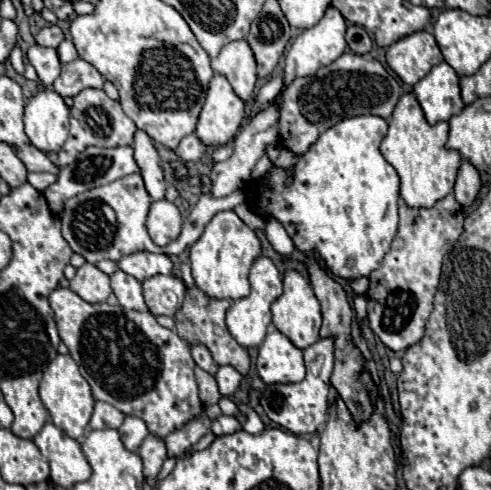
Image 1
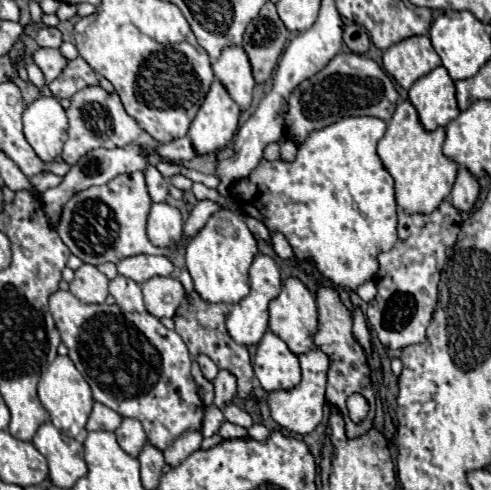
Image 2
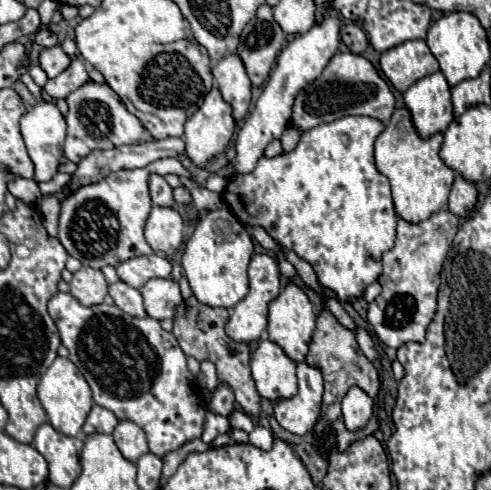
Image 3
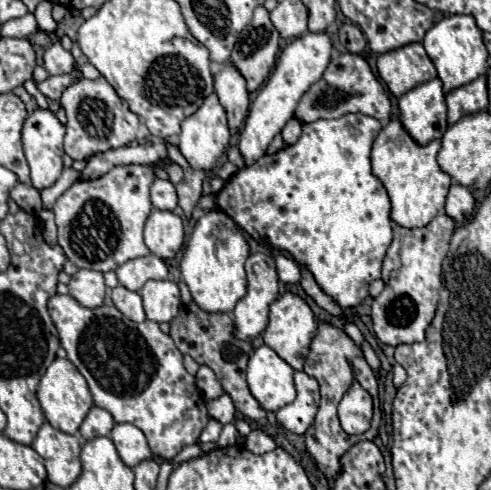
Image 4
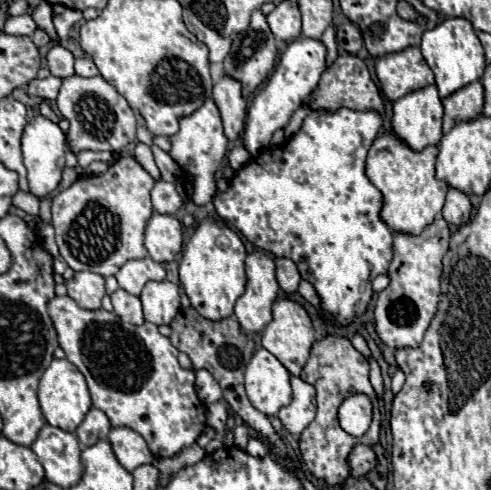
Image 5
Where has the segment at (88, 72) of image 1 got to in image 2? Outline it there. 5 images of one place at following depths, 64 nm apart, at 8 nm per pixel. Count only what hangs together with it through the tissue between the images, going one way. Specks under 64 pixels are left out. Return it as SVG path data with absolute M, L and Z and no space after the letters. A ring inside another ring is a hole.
M74 58L68 62L68 66L64 68L64 72L52 80L52 84L48 84L52 96L56 98L70 98L76 90L82 90L86 86L98 84L96 72L88 66L88 62L84 58Z

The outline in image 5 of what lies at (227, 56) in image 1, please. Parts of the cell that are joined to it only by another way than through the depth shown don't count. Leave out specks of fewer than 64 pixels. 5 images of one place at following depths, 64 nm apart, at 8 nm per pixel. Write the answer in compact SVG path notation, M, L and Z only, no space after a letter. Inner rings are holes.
M222 76L220 82L214 86L212 100L220 110L224 136L230 142L238 140L240 132L244 130L244 120L246 120L246 102L242 98L240 82L236 82L228 76Z

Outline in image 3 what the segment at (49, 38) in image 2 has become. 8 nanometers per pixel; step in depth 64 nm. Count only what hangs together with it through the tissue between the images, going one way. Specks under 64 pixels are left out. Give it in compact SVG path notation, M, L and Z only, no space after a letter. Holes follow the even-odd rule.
M40 28L38 32L36 32L36 36L34 36L34 42L36 44L40 44L40 46L56 46L58 44L58 40L56 40L56 34L52 34L48 28Z

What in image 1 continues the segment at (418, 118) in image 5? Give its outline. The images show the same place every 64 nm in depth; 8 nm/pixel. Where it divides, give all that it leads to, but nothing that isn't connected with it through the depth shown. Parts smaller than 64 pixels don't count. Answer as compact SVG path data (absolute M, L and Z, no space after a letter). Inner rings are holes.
M440 62L414 84L412 94L416 96L428 124L450 120L456 112L462 112L464 102L460 98L458 82L458 74L446 62Z

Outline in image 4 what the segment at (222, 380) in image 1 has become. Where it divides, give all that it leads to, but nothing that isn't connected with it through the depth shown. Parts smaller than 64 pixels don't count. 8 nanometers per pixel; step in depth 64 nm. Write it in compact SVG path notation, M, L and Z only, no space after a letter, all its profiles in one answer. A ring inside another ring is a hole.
M222 394L222 396L216 398L216 400L210 400L206 406L208 406L210 418L218 420L220 424L228 424L228 422L234 420L236 408L234 408L234 404L232 404L232 400L230 400L228 394Z

